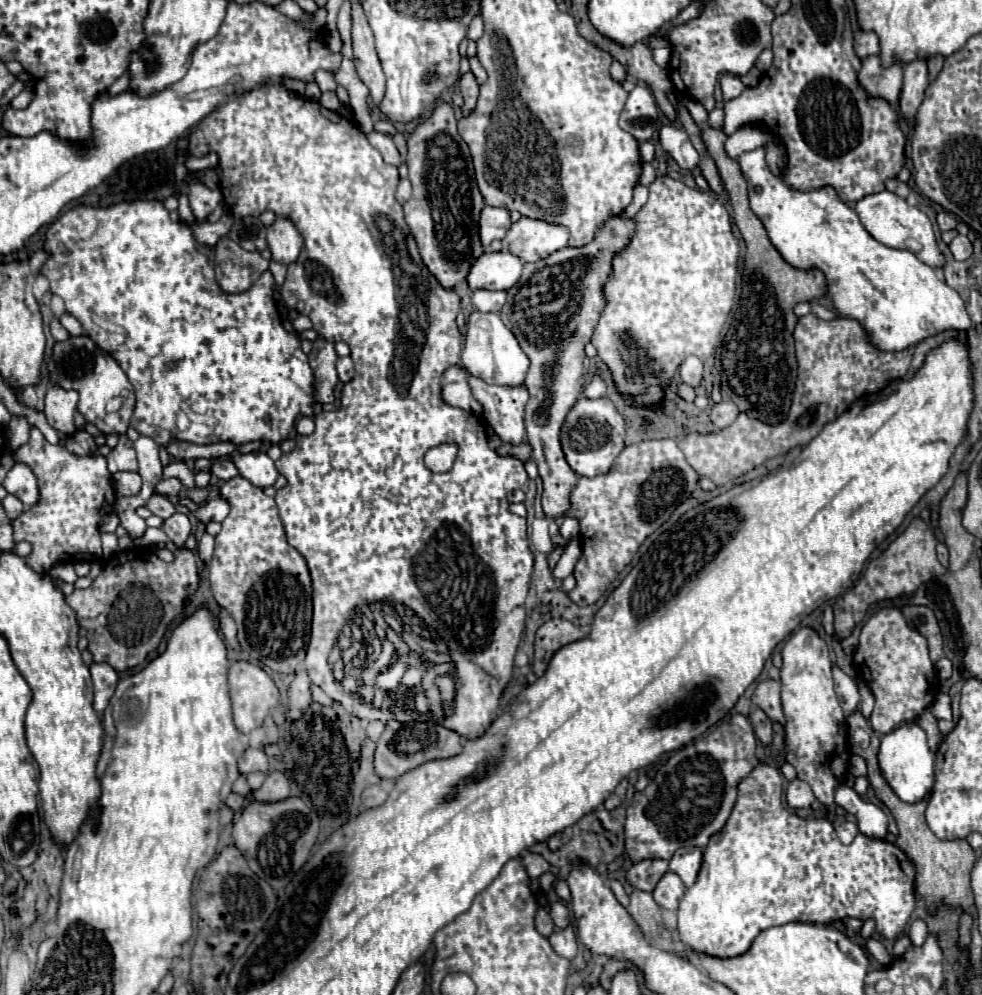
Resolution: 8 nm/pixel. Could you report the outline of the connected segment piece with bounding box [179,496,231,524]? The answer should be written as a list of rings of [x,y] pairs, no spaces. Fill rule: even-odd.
[[[217,496],[217,498],[213,498],[213,500],[209,500],[207,504],[203,504],[203,506],[197,506],[190,498],[179,498],[179,503],[186,506],[190,512],[195,512],[195,516],[201,520],[201,522],[211,522],[211,520],[215,520],[215,522],[223,522],[225,520],[225,516],[229,514],[229,502],[225,500],[225,498],[221,498],[221,496]]]

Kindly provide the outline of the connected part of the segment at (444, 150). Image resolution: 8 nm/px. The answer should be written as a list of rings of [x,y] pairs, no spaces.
[[[439,102],[431,110],[429,118],[425,118],[407,136],[407,168],[409,168],[409,182],[413,186],[413,196],[403,206],[405,222],[417,240],[423,264],[429,268],[429,272],[437,278],[437,282],[443,288],[453,290],[459,282],[465,282],[469,268],[485,252],[479,240],[479,214],[485,206],[485,200],[477,188],[471,154],[467,144],[461,140],[457,132],[457,120],[453,114],[453,106],[449,102]]]

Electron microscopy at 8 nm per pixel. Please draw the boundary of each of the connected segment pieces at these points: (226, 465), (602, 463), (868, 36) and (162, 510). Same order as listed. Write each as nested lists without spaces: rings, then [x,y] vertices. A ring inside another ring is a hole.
[[[213,460],[213,464],[211,464],[211,474],[219,476],[221,480],[231,480],[231,478],[239,476],[239,470],[237,470],[237,466],[235,466],[231,460],[223,460],[223,462]]]
[[[581,398],[573,410],[569,412],[563,430],[561,430],[561,444],[569,466],[587,478],[595,478],[599,474],[609,472],[613,460],[625,448],[625,422],[611,400],[607,398]]]
[[[859,32],[855,38],[855,52],[859,58],[867,58],[873,54],[879,54],[879,38],[875,32]]]
[[[153,494],[147,502],[147,510],[159,518],[169,518],[171,514],[175,514],[175,506],[169,502],[169,498],[161,496],[161,494]]]

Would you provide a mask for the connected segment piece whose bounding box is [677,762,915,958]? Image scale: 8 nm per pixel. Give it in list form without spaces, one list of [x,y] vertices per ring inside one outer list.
[[[759,762],[737,786],[737,802],[733,806],[733,812],[727,820],[727,824],[711,836],[709,844],[705,846],[703,850],[703,864],[701,864],[701,870],[697,874],[697,882],[687,888],[683,900],[681,900],[681,906],[679,906],[679,924],[677,924],[677,934],[679,934],[679,940],[691,948],[693,952],[705,952],[705,954],[711,954],[711,956],[721,956],[721,958],[729,958],[729,956],[739,956],[743,952],[749,950],[751,942],[755,940],[755,936],[761,932],[761,930],[767,930],[767,928],[773,928],[773,926],[781,926],[781,924],[787,924],[787,922],[815,922],[815,924],[831,924],[833,920],[841,920],[845,916],[851,916],[851,918],[859,918],[859,920],[875,920],[875,932],[885,938],[885,940],[895,940],[899,934],[903,934],[909,918],[911,918],[911,912],[915,910],[915,866],[911,864],[911,860],[907,858],[907,854],[897,848],[895,844],[887,842],[887,840],[877,840],[877,838],[869,838],[865,834],[859,834],[853,844],[845,846],[839,842],[835,830],[833,830],[833,824],[825,818],[799,818],[797,814],[789,812],[783,802],[781,802],[781,796],[783,796],[783,778],[781,778],[781,772],[769,764],[763,764]]]

